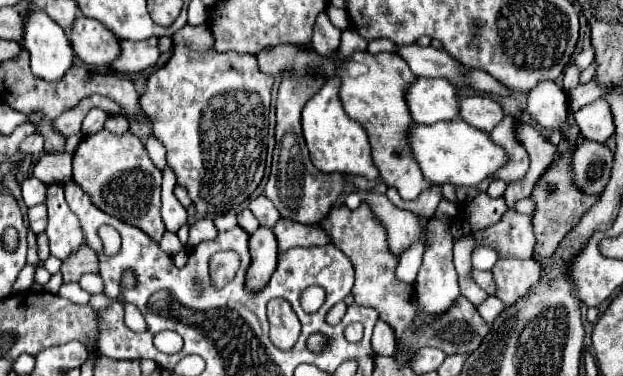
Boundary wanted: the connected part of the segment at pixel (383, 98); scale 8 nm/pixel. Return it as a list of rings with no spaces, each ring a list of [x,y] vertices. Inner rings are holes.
[[[376,39],[368,43],[367,51],[357,51],[349,57],[349,61],[365,63],[369,71],[365,75],[343,75],[341,71],[341,103],[349,117],[359,121],[367,135],[371,151],[373,151],[373,163],[379,169],[379,177],[387,187],[395,187],[405,201],[417,199],[425,189],[431,187],[431,183],[423,177],[419,165],[415,165],[415,159],[411,157],[411,151],[407,149],[407,129],[413,123],[411,113],[407,109],[405,93],[417,79],[407,63],[395,55],[396,44],[389,39]],[[391,52],[391,53],[380,53]]]

